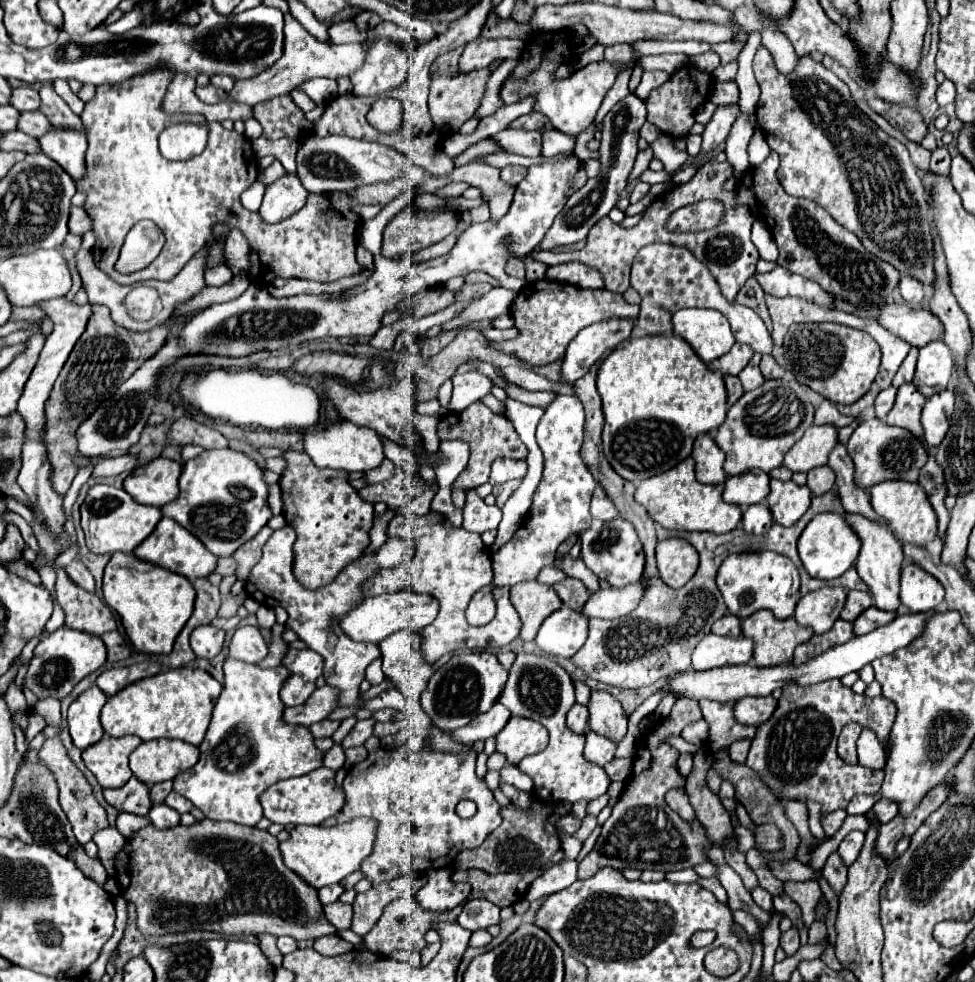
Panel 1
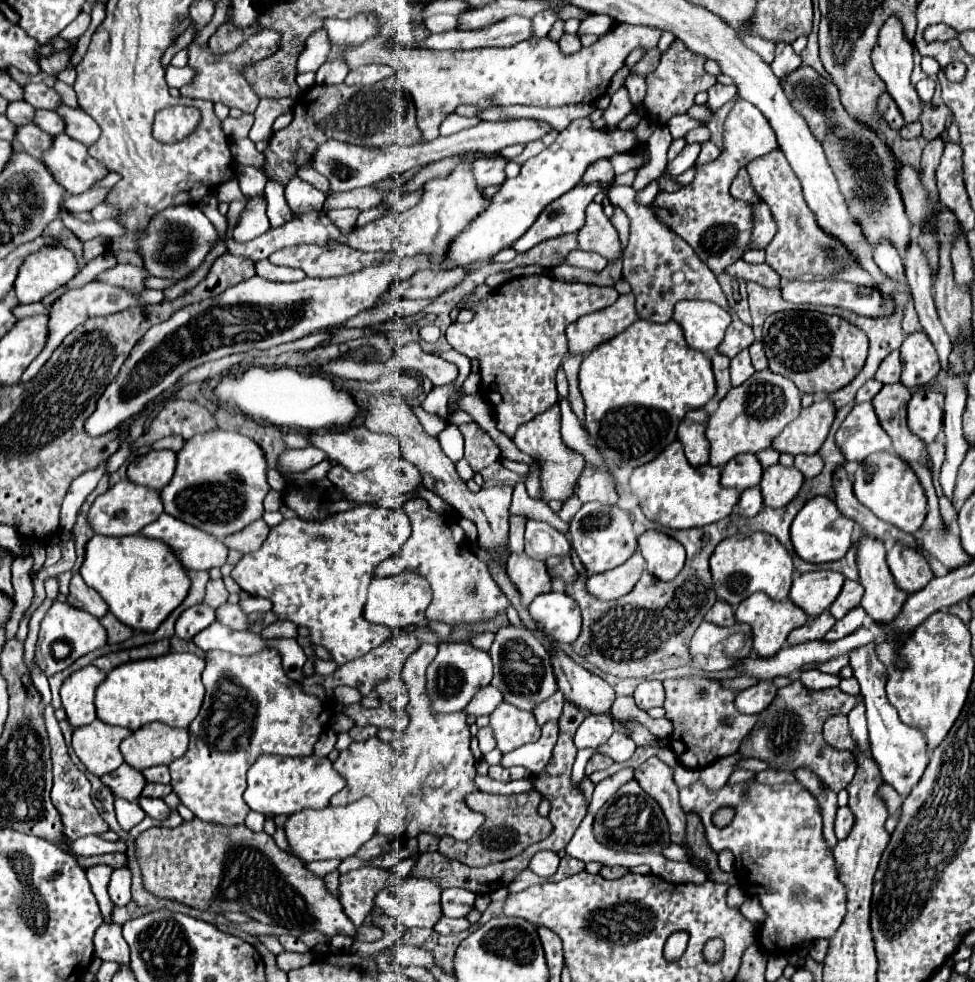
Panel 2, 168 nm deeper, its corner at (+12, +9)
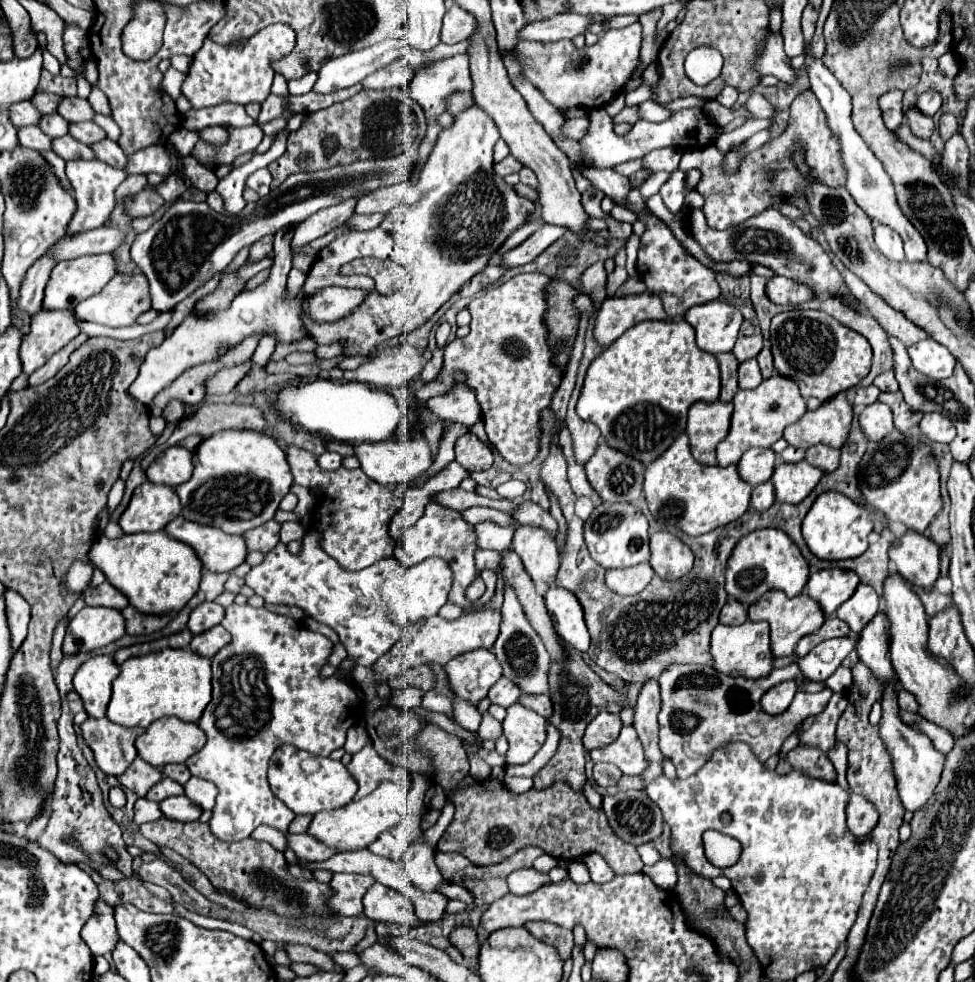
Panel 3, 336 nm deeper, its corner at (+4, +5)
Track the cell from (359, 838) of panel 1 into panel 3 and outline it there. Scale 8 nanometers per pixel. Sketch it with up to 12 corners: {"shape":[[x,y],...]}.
{"shape":[[390,787],[316,813],[308,833],[338,851],[366,849],[400,821]]}

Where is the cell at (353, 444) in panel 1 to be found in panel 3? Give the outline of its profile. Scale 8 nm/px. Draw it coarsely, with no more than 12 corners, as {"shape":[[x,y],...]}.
{"shape":[[426,439],[354,445],[380,485],[408,485],[434,461]]}

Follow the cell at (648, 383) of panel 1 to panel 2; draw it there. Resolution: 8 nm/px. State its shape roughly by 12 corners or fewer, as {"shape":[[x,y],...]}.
{"shape":[[676,321],[584,357],[586,431],[632,469],[716,393]]}

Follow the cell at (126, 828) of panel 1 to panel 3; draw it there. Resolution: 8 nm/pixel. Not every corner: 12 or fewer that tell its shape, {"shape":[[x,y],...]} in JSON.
{"shape":[[138,799],[134,823],[142,825],[162,817],[156,801]]}

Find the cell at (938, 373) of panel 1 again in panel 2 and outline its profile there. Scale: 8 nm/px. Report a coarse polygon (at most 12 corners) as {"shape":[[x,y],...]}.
{"shape":[[924,331],[900,347],[902,383],[926,385],[940,371],[936,349]]}

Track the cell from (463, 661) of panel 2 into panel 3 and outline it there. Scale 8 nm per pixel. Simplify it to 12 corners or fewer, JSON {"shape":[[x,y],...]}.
{"shape":[[488,649],[444,665],[454,691],[474,705],[502,677]]}

